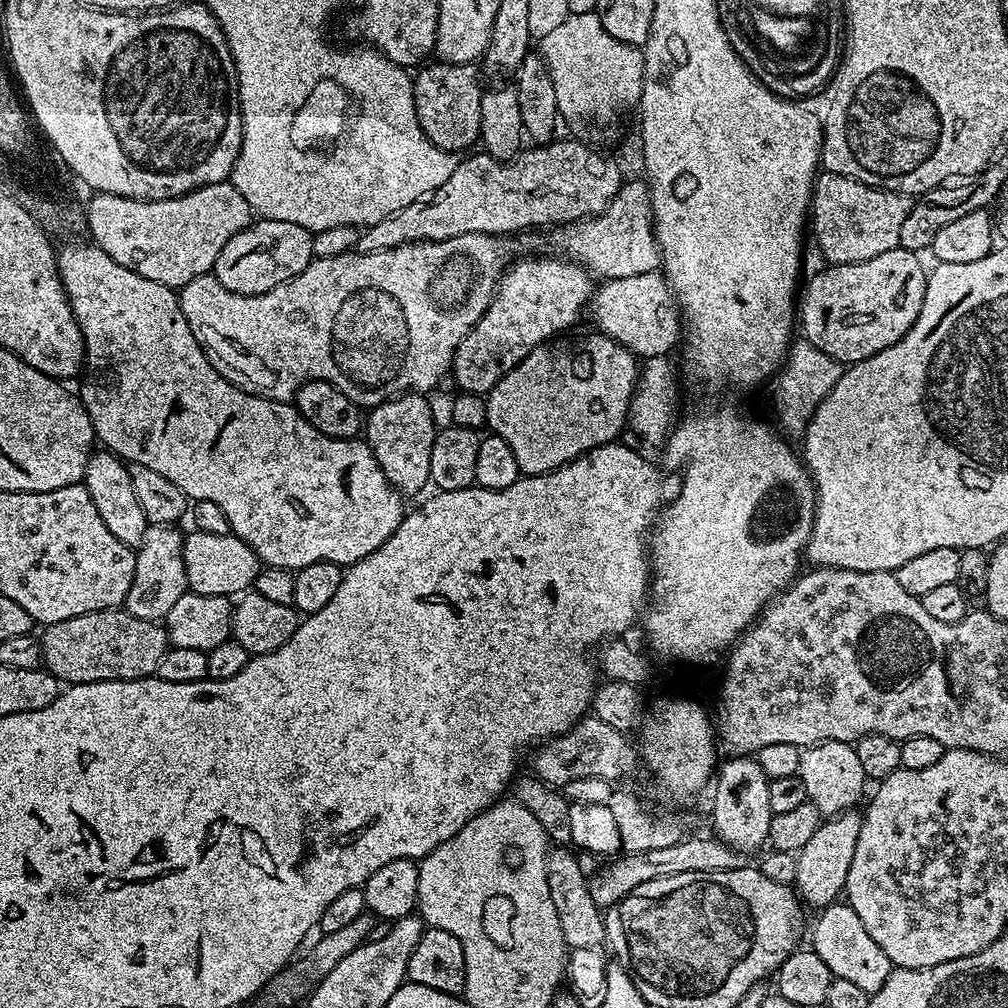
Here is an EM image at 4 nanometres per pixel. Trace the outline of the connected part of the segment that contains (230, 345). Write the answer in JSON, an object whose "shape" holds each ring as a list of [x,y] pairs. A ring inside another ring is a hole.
{"shape":[[[486,232],[462,234],[458,238],[445,240],[423,240],[413,244],[403,244],[398,248],[391,248],[385,252],[357,252],[355,250],[335,256],[334,258],[313,258],[294,278],[290,278],[282,286],[274,286],[274,290],[266,290],[266,294],[257,296],[243,296],[234,294],[218,282],[215,275],[199,276],[194,278],[185,288],[179,289],[180,309],[194,334],[194,338],[208,353],[208,360],[216,365],[222,375],[228,377],[231,384],[261,396],[264,400],[278,400],[288,402],[295,397],[297,390],[308,380],[325,380],[334,385],[346,398],[350,398],[361,409],[371,410],[376,405],[401,394],[428,394],[431,388],[443,376],[449,375],[452,367],[452,356],[456,347],[466,338],[466,334],[482,318],[482,314],[492,305],[492,298],[496,294],[496,285],[506,267],[504,248],[499,244],[495,235]]]}

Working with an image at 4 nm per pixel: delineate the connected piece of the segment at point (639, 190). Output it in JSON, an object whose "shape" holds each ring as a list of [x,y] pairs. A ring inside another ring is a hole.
{"shape":[[[644,178],[625,183],[612,199],[606,211],[597,216],[589,216],[576,224],[569,224],[563,229],[564,237],[560,244],[565,248],[567,259],[588,269],[593,277],[613,280],[614,278],[634,278],[638,274],[650,274],[661,267],[660,247],[656,241],[656,229],[652,227],[652,199],[648,181]]]}

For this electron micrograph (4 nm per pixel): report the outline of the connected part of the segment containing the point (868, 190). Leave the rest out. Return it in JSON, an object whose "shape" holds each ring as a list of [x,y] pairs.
{"shape":[[[821,171],[813,185],[810,228],[811,231],[813,228],[816,242],[829,265],[870,261],[899,247],[902,224],[913,203],[913,197],[900,192],[868,187],[845,175]]]}

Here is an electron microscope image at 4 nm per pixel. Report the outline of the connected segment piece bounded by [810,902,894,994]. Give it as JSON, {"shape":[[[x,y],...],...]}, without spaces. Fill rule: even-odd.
{"shape":[[[847,902],[830,904],[817,916],[820,917],[812,928],[810,948],[818,954],[818,958],[822,958],[822,962],[826,962],[833,977],[837,980],[854,982],[854,986],[866,990],[869,994],[882,990],[894,966],[890,958],[882,954],[882,946],[878,946],[878,942],[874,942],[870,934],[866,934],[866,926],[862,926],[862,921],[858,918],[858,914],[854,914],[851,906]]]}

